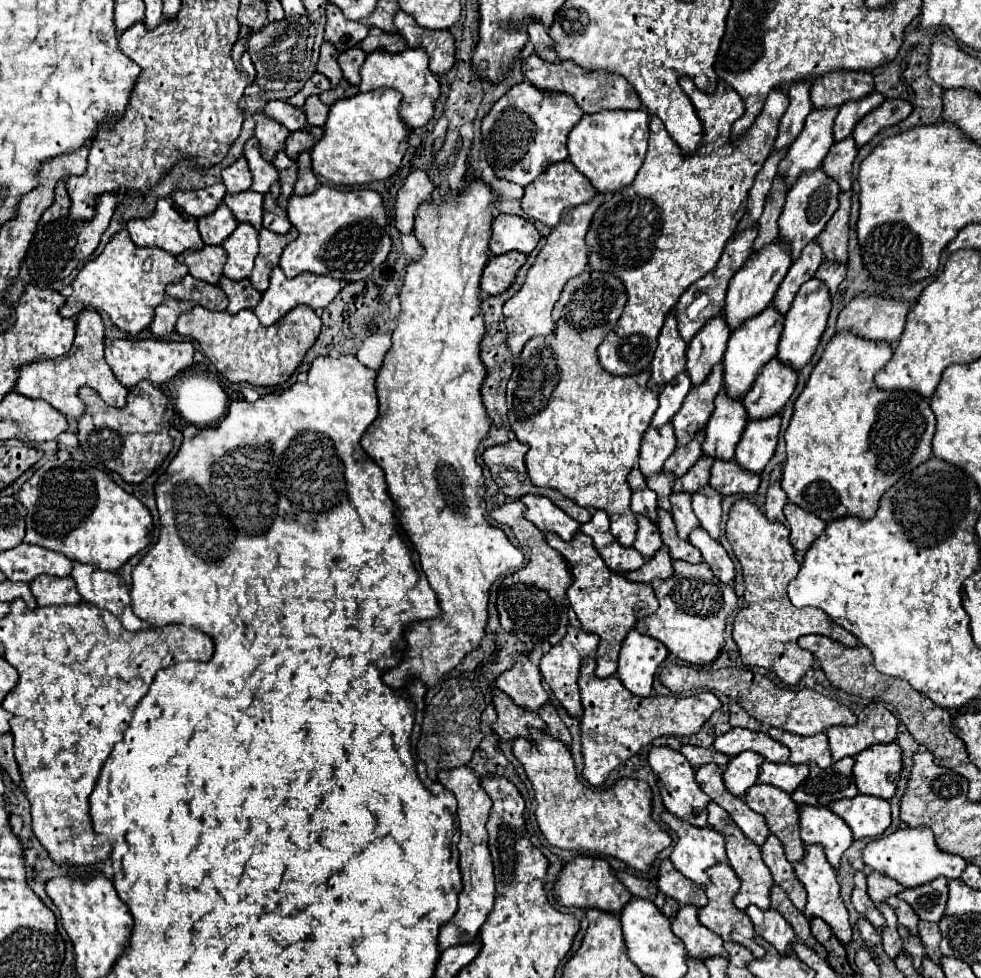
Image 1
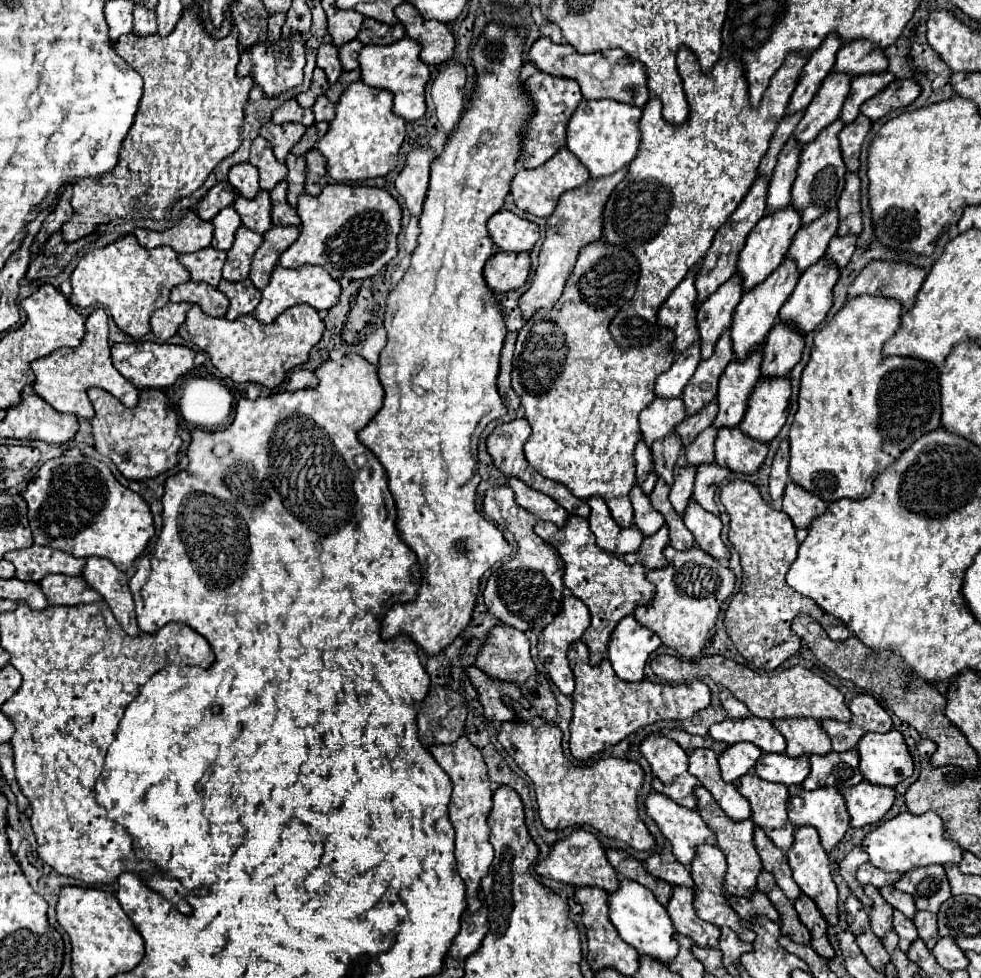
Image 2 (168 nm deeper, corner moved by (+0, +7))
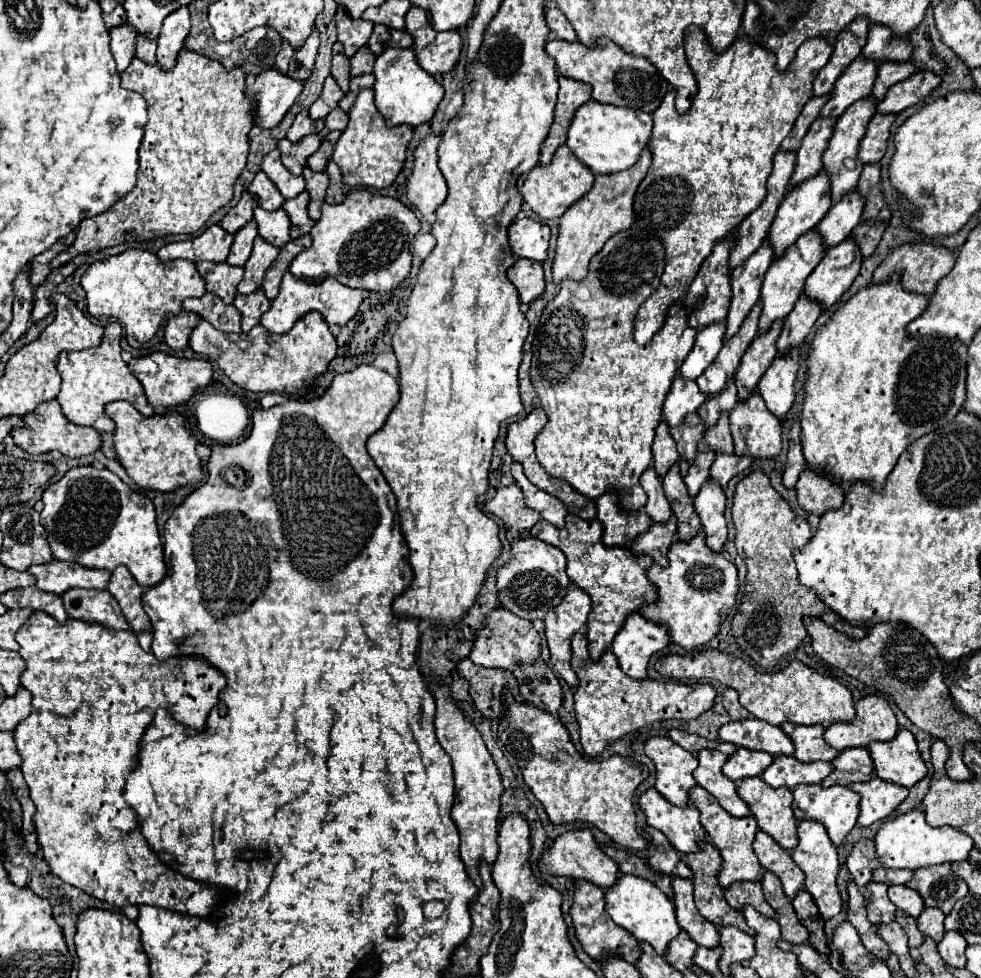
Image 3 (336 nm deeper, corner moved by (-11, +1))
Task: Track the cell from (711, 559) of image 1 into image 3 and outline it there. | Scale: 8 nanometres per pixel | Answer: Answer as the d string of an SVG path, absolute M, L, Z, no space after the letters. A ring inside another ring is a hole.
M708 479L698 491L698 495L694 497L694 507L706 531L706 543L714 551L722 551L726 543L726 535L728 535L726 519L724 519L724 505L726 505L724 489L716 485L712 479Z

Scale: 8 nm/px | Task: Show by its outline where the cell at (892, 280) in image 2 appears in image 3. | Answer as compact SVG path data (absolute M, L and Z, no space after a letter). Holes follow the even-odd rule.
M906 243L906 245L900 245L896 249L892 249L892 253L880 263L880 267L874 271L874 279L872 283L880 283L884 281L890 273L894 271L900 271L902 273L902 285L904 289L910 289L910 291L916 291L916 293L922 293L922 295L934 295L936 291L936 285L940 279L944 279L954 267L954 253L942 245L932 245L932 243Z

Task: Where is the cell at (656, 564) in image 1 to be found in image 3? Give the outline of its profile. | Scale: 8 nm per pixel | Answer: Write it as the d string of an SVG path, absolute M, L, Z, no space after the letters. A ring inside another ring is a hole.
M672 515L666 523L652 523L648 531L644 531L636 541L632 541L630 549L636 555L650 555L658 565L668 565L668 549L676 539L676 517Z

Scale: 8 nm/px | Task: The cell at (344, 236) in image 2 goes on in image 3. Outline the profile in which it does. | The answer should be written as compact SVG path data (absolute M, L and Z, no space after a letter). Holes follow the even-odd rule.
M356 189L340 205L322 205L322 217L310 229L312 247L302 251L290 265L290 273L304 281L334 277L350 289L390 293L410 273L410 241L420 231L416 215L398 199Z

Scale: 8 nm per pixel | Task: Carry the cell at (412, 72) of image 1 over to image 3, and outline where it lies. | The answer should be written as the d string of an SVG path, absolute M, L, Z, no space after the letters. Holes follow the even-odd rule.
M388 49L378 55L374 65L374 95L376 107L390 125L410 125L418 127L432 119L438 103L444 97L444 89L432 75L428 75L418 63L412 49Z

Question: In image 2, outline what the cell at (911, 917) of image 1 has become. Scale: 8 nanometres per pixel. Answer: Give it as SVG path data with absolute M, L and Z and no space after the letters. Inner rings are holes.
M881 887L879 891L881 891L881 895L887 899L887 903L889 903L893 909L901 911L907 919L913 919L913 915L915 915L917 909L915 909L915 903L913 903L913 897L911 897L911 895L901 893L901 891L897 891L895 887Z

